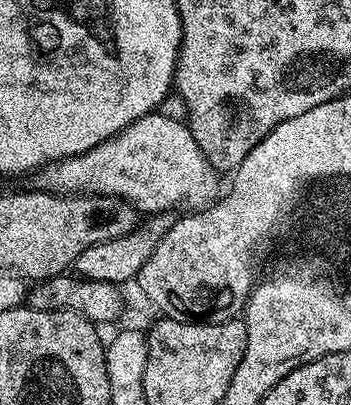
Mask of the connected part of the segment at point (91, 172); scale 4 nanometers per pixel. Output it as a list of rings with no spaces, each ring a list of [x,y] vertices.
[[[157,110],[140,117],[112,138],[79,156],[53,160],[33,173],[33,187],[60,196],[85,194],[115,196],[127,200],[142,214],[170,214],[178,210],[201,210],[219,199],[219,173],[192,138],[183,122],[166,118]]]

